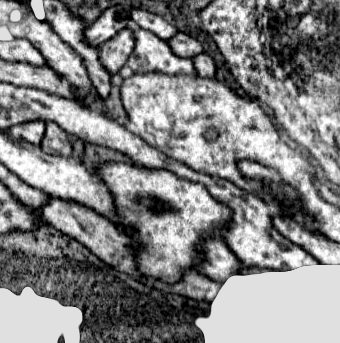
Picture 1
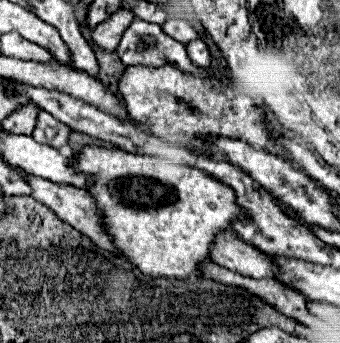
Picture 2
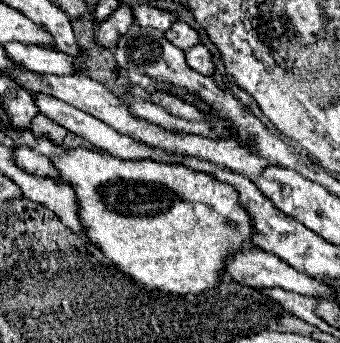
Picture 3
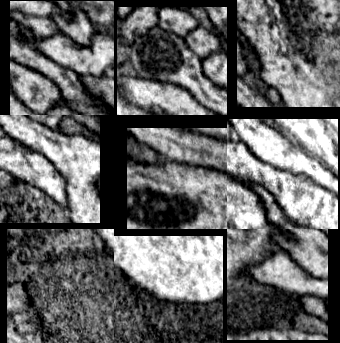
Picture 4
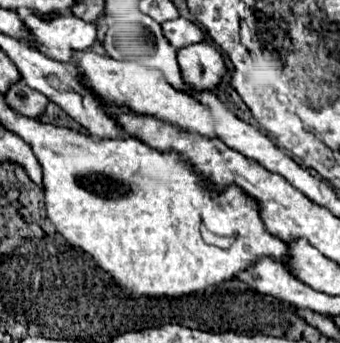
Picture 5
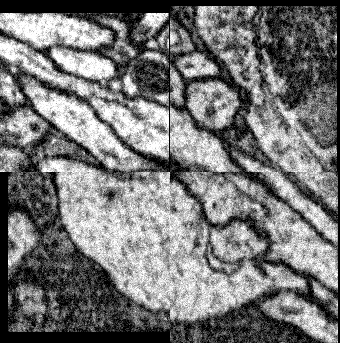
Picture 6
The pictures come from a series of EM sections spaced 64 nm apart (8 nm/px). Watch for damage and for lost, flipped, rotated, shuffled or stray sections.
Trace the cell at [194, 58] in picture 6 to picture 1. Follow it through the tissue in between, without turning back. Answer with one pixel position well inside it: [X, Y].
[184, 46]

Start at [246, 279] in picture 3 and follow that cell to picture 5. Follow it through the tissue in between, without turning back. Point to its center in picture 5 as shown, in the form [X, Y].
[268, 278]

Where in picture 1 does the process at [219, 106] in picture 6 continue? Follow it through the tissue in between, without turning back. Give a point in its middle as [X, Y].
[204, 65]

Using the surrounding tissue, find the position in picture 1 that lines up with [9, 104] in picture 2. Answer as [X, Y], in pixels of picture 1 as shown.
[16, 110]

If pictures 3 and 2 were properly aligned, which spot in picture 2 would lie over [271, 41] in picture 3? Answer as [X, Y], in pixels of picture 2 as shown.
[274, 37]

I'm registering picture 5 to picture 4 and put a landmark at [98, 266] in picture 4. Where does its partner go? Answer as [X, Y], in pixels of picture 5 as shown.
[57, 255]

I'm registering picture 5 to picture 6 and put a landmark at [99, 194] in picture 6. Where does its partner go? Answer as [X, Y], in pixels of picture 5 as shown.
[81, 184]

